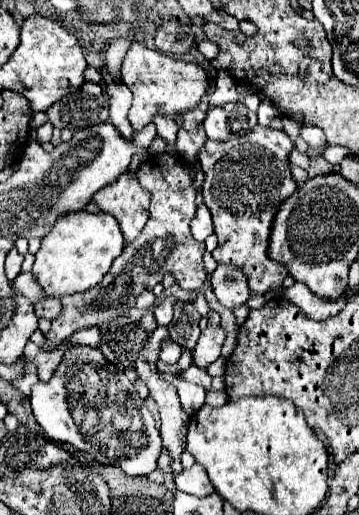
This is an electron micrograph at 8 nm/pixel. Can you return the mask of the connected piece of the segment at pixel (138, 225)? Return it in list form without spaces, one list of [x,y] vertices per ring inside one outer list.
[[[132,172],[120,174],[116,182],[98,190],[92,200],[102,212],[108,212],[118,220],[126,242],[132,242],[148,220],[150,194],[140,186]]]

